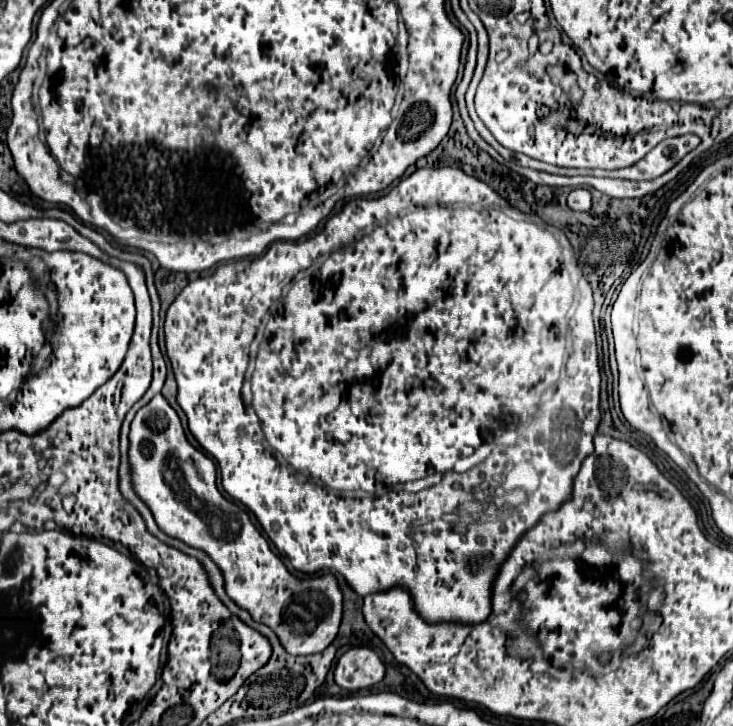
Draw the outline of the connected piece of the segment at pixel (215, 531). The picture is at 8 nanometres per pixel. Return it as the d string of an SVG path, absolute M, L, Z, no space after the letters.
M156 395L148 405L144 405L130 427L130 447L128 447L128 463L132 475L134 493L148 505L152 511L156 525L174 539L184 541L188 547L204 551L222 571L224 589L228 597L242 609L246 609L254 621L268 625L280 639L280 645L290 655L314 655L322 653L336 637L340 619L342 619L342 591L338 587L338 579L332 573L314 575L314 577L294 577L278 555L270 551L268 541L252 523L250 515L240 509L236 503L228 501L216 487L216 467L214 463L194 449L182 429L180 417L168 405L162 395Z

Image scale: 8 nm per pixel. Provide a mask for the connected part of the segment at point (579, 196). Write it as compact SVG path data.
M574 189L568 195L568 207L574 211L588 211L592 207L592 197L590 191L586 189Z

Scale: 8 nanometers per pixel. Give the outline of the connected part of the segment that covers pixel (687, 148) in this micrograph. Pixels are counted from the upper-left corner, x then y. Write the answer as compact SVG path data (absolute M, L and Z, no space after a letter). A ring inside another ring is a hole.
M680 135L662 141L656 145L642 161L638 161L632 167L620 169L620 171L608 171L608 177L614 179L630 179L630 181L640 181L640 179L656 179L670 171L686 153L696 149L700 139L696 135Z

